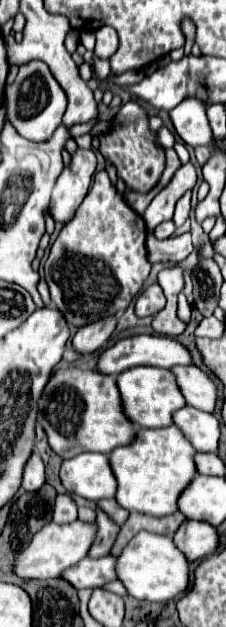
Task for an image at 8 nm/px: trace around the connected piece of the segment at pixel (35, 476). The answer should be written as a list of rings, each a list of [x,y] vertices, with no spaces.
[[[34,452],[28,460],[28,466],[24,470],[24,480],[22,480],[22,488],[26,492],[34,492],[40,490],[40,486],[44,486],[46,478],[44,478],[44,462],[38,456],[38,452]]]

